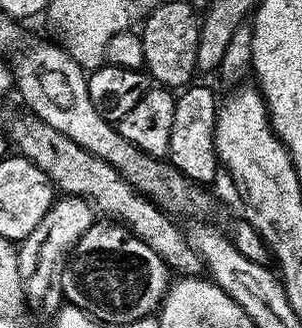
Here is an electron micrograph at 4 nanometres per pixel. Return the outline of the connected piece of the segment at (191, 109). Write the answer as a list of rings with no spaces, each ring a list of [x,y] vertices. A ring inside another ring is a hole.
[[[188,85],[176,97],[168,159],[170,165],[181,171],[192,183],[207,186],[219,173],[218,154],[215,153],[215,124],[219,102],[209,87],[195,85]]]

